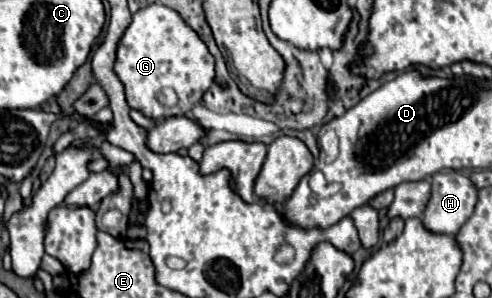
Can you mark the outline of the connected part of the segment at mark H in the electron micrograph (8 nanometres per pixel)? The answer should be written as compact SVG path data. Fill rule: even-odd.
M438 172L432 176L430 200L422 214L422 224L432 234L454 236L472 216L476 188L462 172Z

